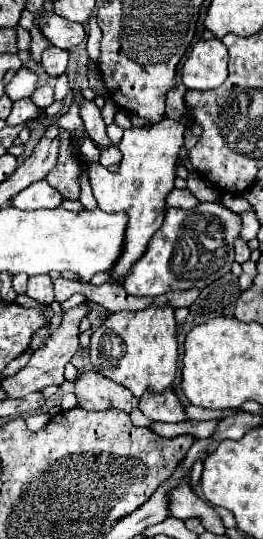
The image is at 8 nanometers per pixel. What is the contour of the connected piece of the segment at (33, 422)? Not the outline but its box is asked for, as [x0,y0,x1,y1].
[27,412,49,432]

